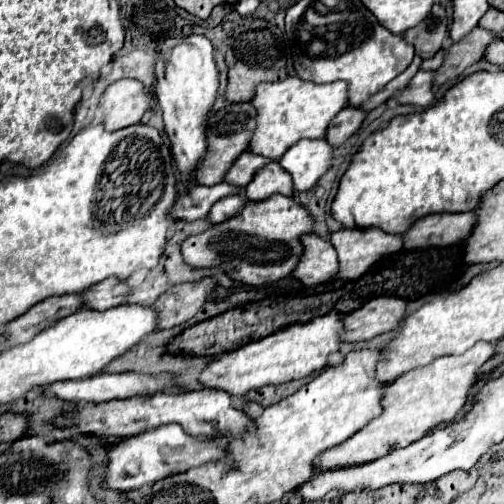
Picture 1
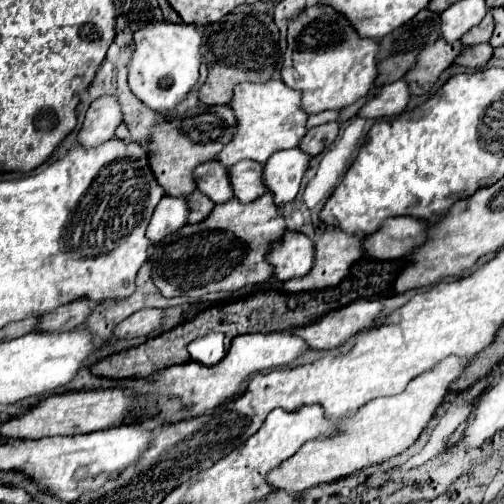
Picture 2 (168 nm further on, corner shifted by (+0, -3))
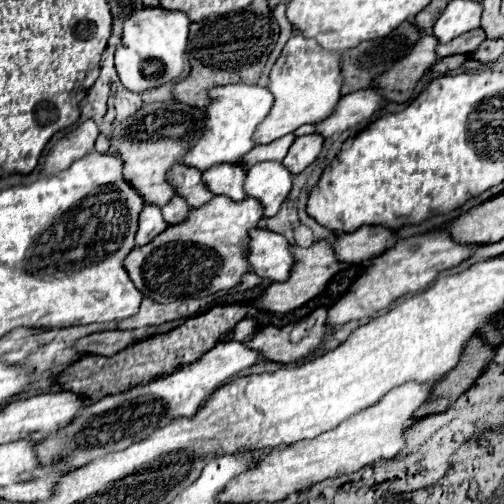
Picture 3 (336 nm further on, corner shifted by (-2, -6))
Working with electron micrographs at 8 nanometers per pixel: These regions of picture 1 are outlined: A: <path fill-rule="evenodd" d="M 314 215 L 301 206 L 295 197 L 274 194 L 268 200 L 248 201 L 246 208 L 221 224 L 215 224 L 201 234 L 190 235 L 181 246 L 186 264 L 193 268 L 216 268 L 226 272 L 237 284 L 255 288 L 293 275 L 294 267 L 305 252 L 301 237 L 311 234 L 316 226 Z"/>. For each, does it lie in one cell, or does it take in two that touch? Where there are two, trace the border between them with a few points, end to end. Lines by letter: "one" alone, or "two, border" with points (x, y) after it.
A: one

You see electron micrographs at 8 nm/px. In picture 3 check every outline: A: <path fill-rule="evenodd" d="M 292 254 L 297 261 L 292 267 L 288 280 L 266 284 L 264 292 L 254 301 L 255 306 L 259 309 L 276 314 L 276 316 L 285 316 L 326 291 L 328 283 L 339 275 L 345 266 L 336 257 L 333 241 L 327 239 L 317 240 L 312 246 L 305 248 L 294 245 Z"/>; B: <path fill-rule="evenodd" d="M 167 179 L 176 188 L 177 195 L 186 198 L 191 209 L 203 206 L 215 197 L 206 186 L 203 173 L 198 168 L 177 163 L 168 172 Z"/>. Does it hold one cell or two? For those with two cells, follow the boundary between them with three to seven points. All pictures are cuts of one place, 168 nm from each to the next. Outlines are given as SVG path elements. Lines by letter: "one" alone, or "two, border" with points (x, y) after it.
A: one
B: one

